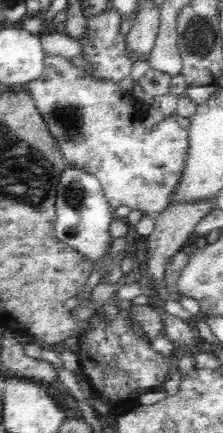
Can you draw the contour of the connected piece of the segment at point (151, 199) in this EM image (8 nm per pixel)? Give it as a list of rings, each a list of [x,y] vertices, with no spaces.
[[[47,55],[40,77],[25,84],[23,90],[32,96],[52,129],[67,165],[97,177],[114,210],[126,205],[156,218],[169,205],[186,169],[190,119],[175,114],[148,128],[136,117],[136,90],[122,89],[120,82],[86,82],[80,69],[60,55]]]

